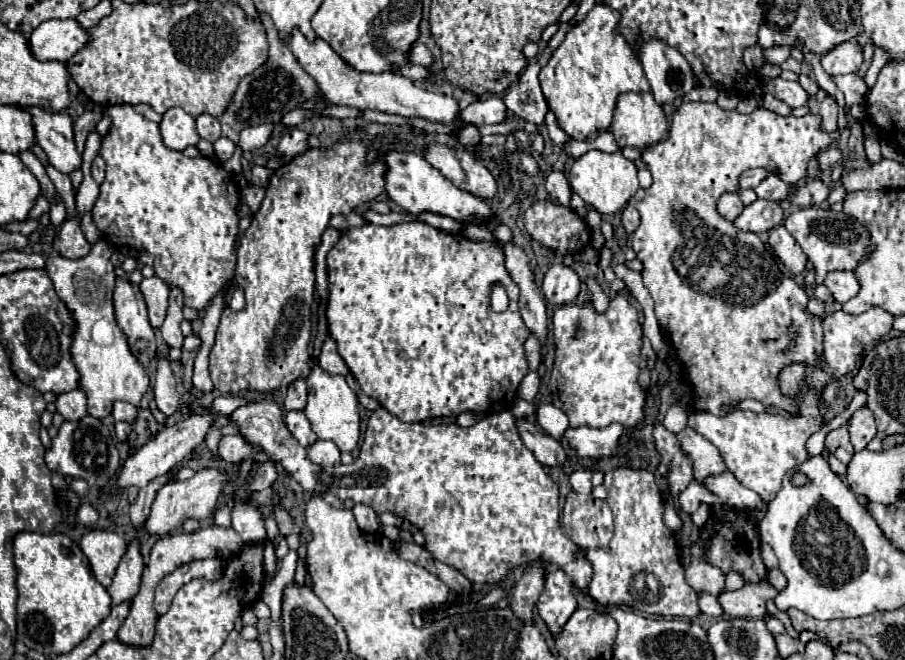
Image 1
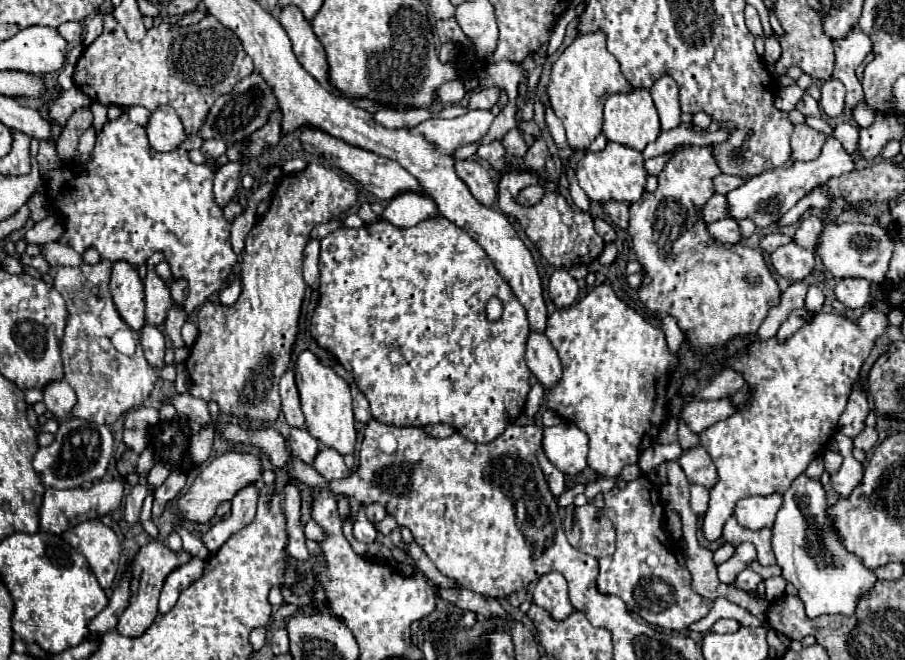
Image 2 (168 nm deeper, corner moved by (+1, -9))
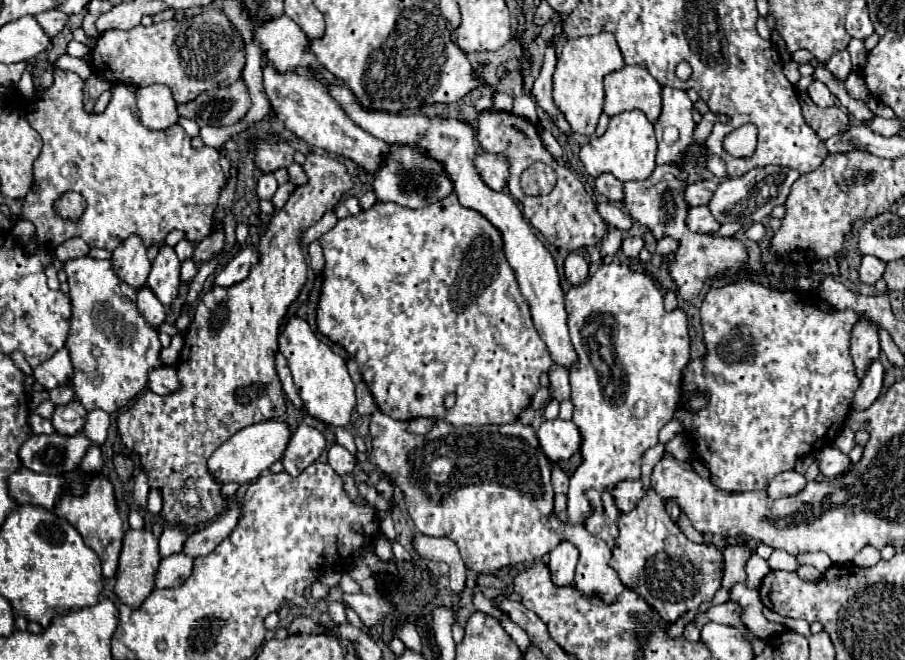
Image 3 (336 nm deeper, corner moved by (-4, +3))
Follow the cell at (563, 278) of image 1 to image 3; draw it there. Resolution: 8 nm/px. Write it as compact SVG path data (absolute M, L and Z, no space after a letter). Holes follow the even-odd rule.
M570 253L564 263L564 273L570 285L580 285L588 277L590 265L582 253Z

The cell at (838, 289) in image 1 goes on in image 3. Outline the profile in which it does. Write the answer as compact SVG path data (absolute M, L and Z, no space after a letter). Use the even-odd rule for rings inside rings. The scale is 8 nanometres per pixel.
M866 255L862 259L862 265L860 265L860 281L868 283L868 285L874 285L878 279L882 279L884 269L886 269L886 263L882 259Z

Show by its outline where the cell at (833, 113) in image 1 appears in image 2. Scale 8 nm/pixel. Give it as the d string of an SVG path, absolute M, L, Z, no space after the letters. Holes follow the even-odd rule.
M829 79L821 87L821 101L819 107L827 117L841 117L845 107L845 87L837 79Z

